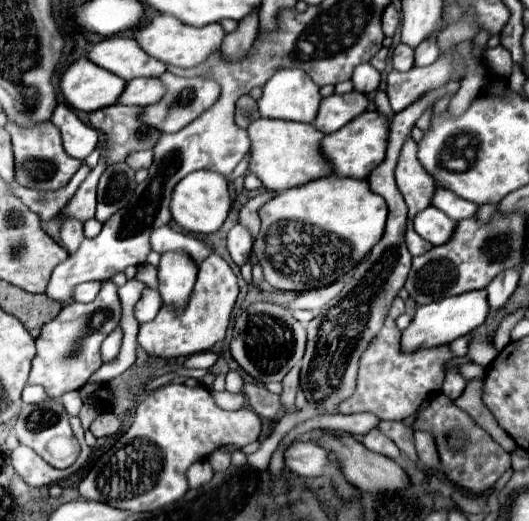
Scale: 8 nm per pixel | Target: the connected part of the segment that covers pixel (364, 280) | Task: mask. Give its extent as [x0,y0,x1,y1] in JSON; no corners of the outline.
[300,77,456,411]

